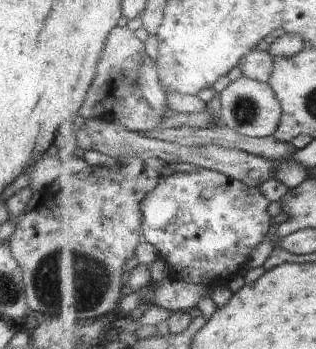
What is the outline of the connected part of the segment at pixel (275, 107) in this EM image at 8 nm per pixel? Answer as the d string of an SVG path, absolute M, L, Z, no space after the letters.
M243 75L233 80L227 89L220 93L220 122L241 135L250 138L268 138L278 130L282 118L282 107L273 91L265 82Z

